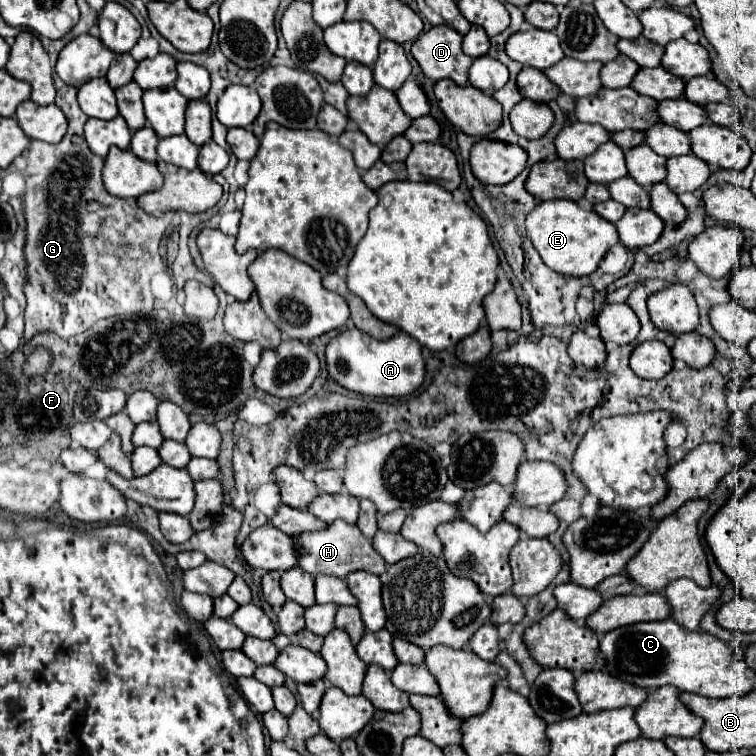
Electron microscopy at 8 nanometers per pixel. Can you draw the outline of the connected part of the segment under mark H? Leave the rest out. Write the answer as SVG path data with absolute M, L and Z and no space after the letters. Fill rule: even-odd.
M334 521L332 525L328 525L328 529L324 531L314 531L314 533L302 533L296 537L298 541L298 565L302 569L306 569L310 575L318 575L318 573L326 573L326 575L334 575L334 577L346 577L352 571L368 571L374 575L382 575L386 573L386 563L382 561L382 557L378 557L378 553L372 547L372 541L368 537L362 535L362 531L356 525L350 525L346 521Z

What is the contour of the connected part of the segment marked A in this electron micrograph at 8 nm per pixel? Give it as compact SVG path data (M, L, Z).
M346 329L326 345L326 369L344 389L370 397L406 397L414 393L426 377L422 347L402 331L386 341L378 341L360 329Z

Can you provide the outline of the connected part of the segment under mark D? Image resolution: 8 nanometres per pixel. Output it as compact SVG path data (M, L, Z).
M446 25L432 27L412 45L412 57L432 81L452 79L456 85L468 85L472 59L462 51L462 35Z

